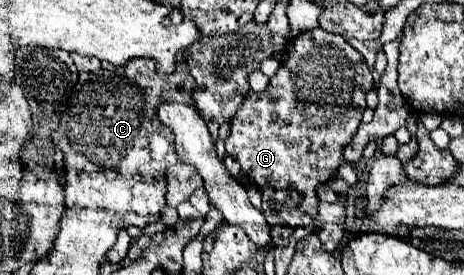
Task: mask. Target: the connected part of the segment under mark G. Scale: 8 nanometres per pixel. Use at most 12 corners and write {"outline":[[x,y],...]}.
{"outline":[[344,37],[290,41],[226,151],[276,247],[316,219],[372,77]]}

